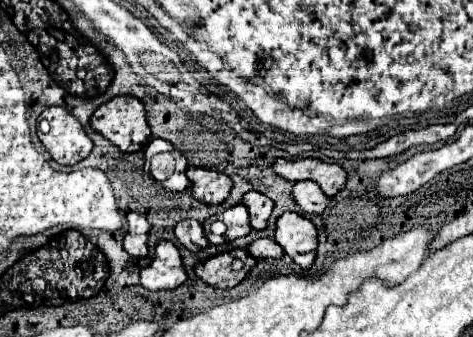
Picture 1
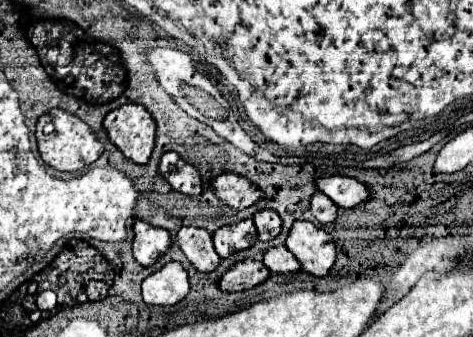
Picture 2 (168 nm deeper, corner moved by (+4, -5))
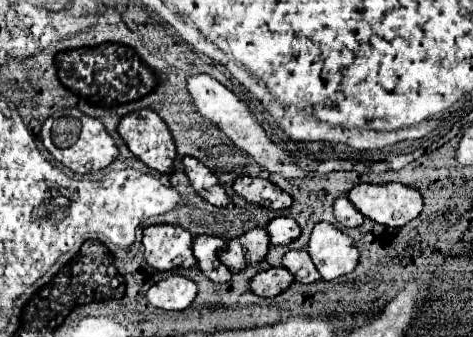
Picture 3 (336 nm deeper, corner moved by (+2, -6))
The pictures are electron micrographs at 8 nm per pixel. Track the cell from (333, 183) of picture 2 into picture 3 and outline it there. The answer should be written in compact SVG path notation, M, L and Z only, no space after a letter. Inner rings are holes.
M359 184L347 196L361 214L389 228L405 226L425 208L421 192L403 184Z

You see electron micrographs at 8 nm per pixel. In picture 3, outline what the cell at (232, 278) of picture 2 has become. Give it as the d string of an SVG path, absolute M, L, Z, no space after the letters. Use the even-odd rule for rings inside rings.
M269 268L259 272L253 280L251 280L251 290L257 296L265 296L265 298L273 298L281 292L285 292L291 284L293 284L293 274L287 268Z

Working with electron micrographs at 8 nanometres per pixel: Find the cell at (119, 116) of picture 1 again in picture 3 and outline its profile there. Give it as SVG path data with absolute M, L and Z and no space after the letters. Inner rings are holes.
M137 110L119 122L119 134L129 150L149 168L171 174L177 156L175 140L167 124L153 110Z

